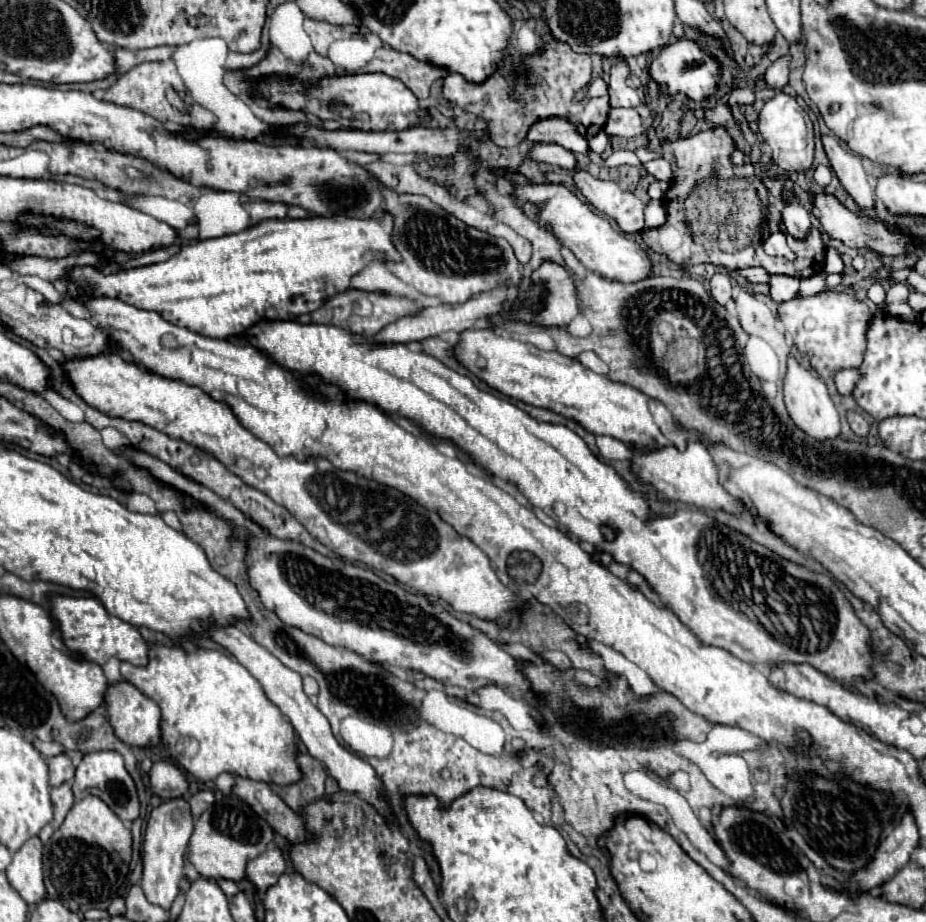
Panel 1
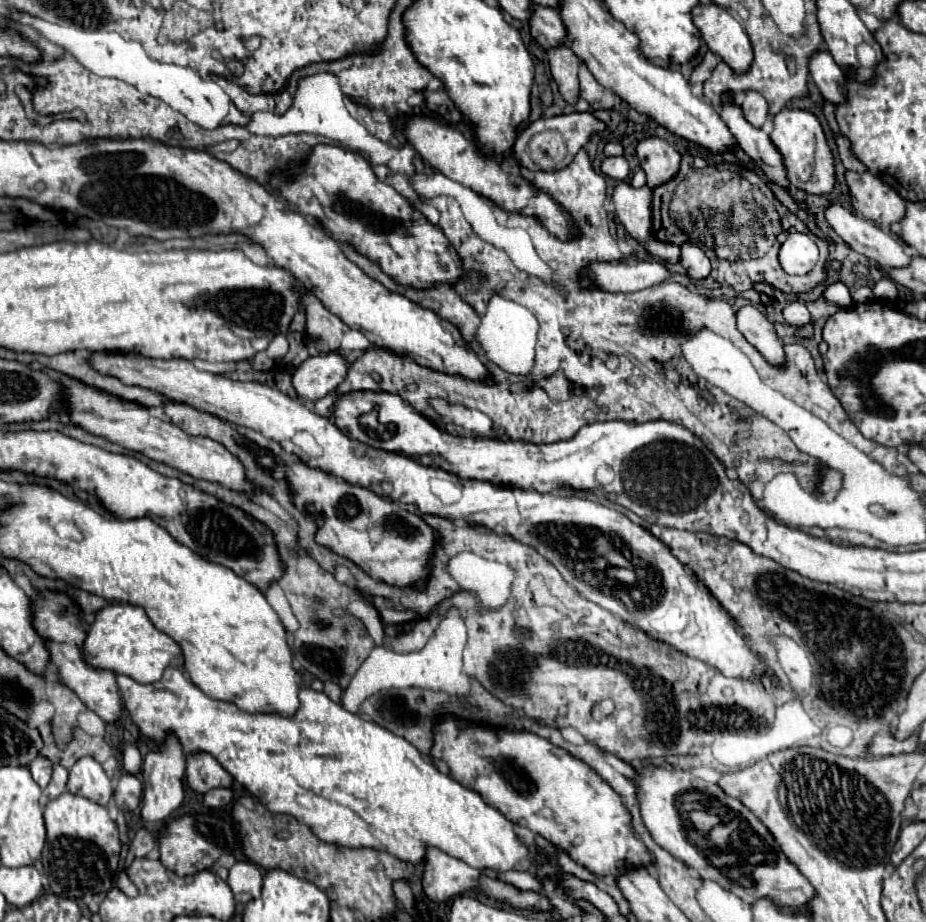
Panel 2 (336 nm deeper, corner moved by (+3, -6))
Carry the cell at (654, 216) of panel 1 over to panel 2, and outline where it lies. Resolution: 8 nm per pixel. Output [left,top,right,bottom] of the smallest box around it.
[613,183,651,243]

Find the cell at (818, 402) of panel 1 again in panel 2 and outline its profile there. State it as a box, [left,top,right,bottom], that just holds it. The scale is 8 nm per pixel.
[737,305,785,365]

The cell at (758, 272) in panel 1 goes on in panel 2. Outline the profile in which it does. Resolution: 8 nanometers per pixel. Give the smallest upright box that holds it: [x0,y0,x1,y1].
[645,239,681,263]

